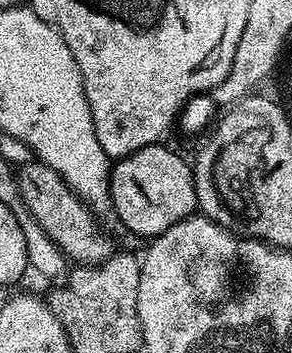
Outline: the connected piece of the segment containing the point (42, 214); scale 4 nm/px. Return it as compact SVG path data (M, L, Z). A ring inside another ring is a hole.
M33 161L21 166L16 176L19 192L32 217L73 264L99 265L113 256L114 247L98 225L94 211L79 201L56 171L42 162Z

